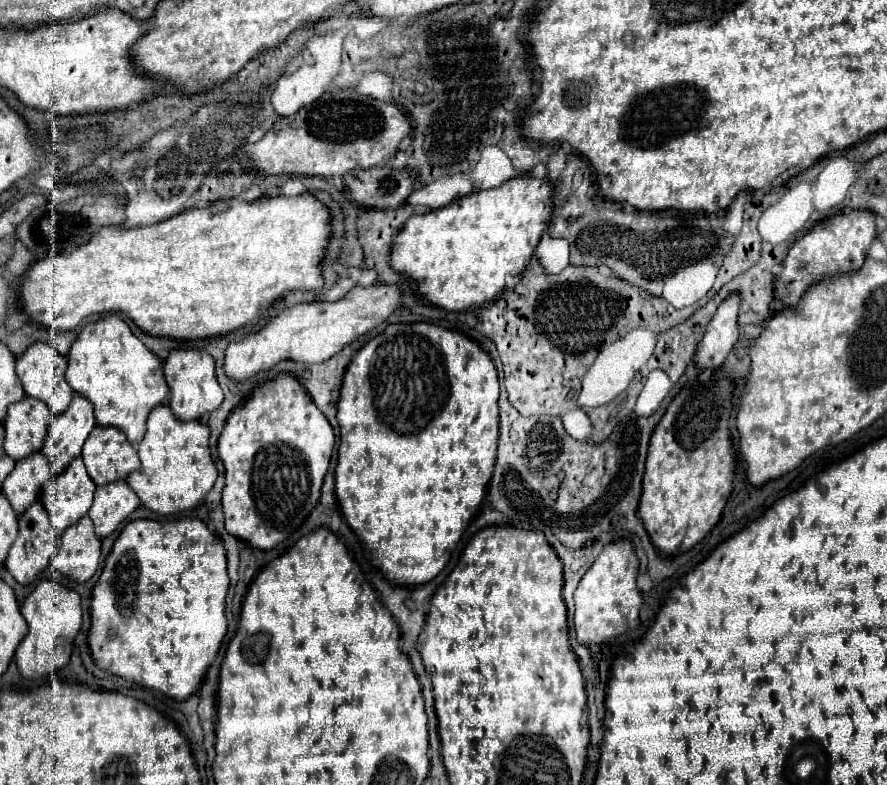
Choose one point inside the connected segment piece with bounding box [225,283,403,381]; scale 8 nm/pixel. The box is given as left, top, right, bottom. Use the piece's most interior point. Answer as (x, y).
(314, 332)

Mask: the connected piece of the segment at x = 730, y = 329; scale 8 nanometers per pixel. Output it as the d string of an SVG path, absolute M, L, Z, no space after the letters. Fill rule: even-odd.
M733 291L717 309L715 317L707 325L707 331L697 345L697 355L695 361L701 369L705 367L719 367L733 345L739 339L739 307L741 307L741 297L737 291Z

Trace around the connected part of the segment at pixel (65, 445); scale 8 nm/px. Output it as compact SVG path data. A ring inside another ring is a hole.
M73 395L69 409L61 415L53 416L43 447L53 477L65 471L65 467L81 455L81 447L93 427L93 403L89 403L89 399L85 399L83 395Z

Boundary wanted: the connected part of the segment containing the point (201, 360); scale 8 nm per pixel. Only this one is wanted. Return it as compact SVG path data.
M173 349L169 357L165 359L163 373L171 391L171 401L169 407L171 411L181 419L201 419L205 413L217 409L223 401L223 391L217 383L215 377L215 361L209 353L199 353L199 351L181 351Z

